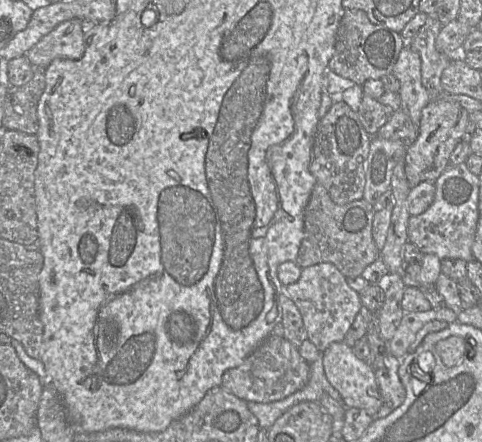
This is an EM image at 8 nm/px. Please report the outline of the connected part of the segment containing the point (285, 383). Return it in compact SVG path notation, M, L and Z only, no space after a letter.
M270 334L240 366L225 371L221 387L246 402L270 403L301 390L309 374L310 364L301 357L298 348L283 336Z

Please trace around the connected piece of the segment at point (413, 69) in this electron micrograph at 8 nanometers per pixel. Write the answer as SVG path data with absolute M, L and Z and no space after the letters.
M406 42L392 73L400 82L400 109L409 116L419 130L422 109L430 102L431 96L421 81L421 58Z

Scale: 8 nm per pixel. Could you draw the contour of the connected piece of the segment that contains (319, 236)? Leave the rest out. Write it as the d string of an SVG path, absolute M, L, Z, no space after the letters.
M316 183L305 210L304 237L296 263L303 269L326 262L335 265L346 278L361 276L368 265L380 259L373 238L373 217L373 204L365 199L338 205L325 187Z

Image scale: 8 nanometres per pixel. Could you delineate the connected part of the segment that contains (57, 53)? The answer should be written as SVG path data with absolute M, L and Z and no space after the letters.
M70 19L57 25L24 55L35 68L46 69L56 58L80 59L85 52L86 25L79 19Z

